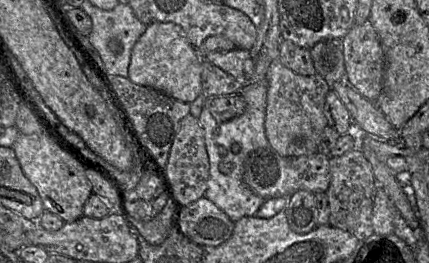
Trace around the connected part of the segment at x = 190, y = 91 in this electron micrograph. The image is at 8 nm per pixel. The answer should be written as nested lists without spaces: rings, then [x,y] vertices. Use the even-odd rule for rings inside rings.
[[[152,22],[147,25],[131,50],[127,77],[135,84],[190,104],[202,93],[202,60],[179,25],[172,22]]]

